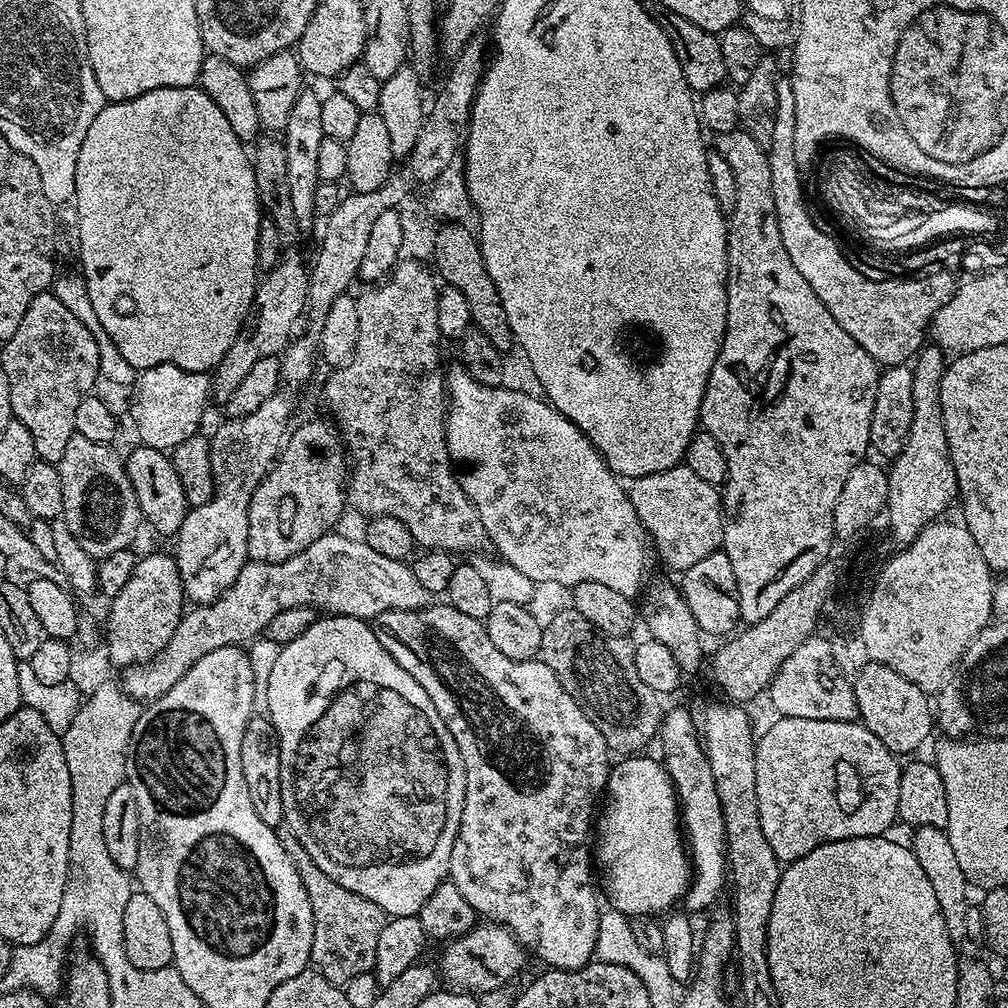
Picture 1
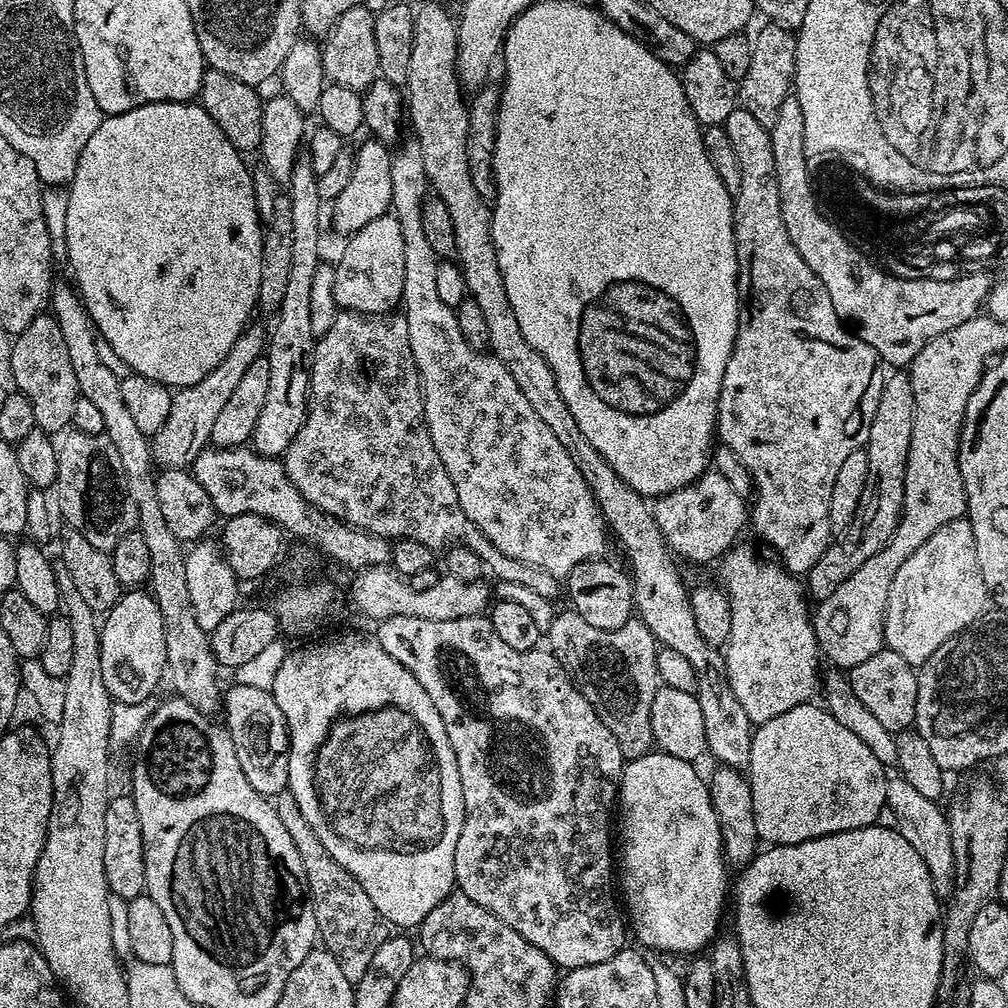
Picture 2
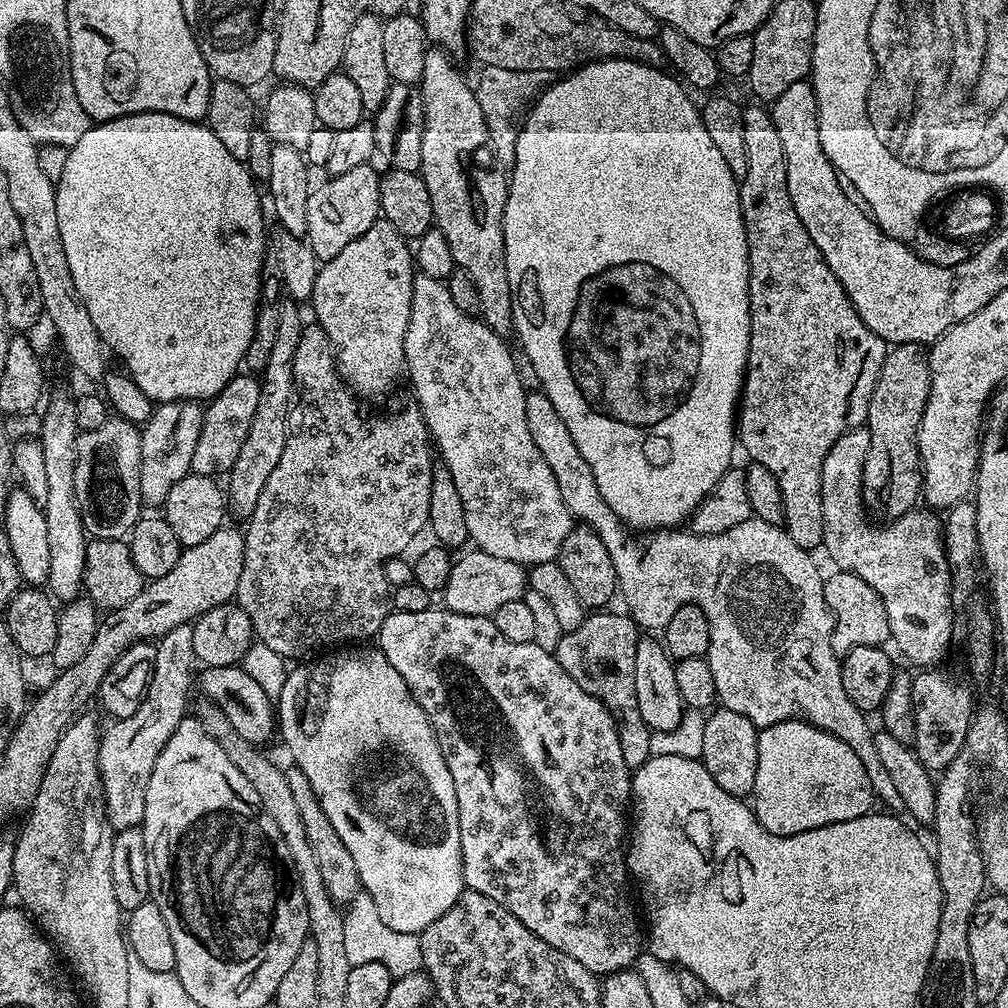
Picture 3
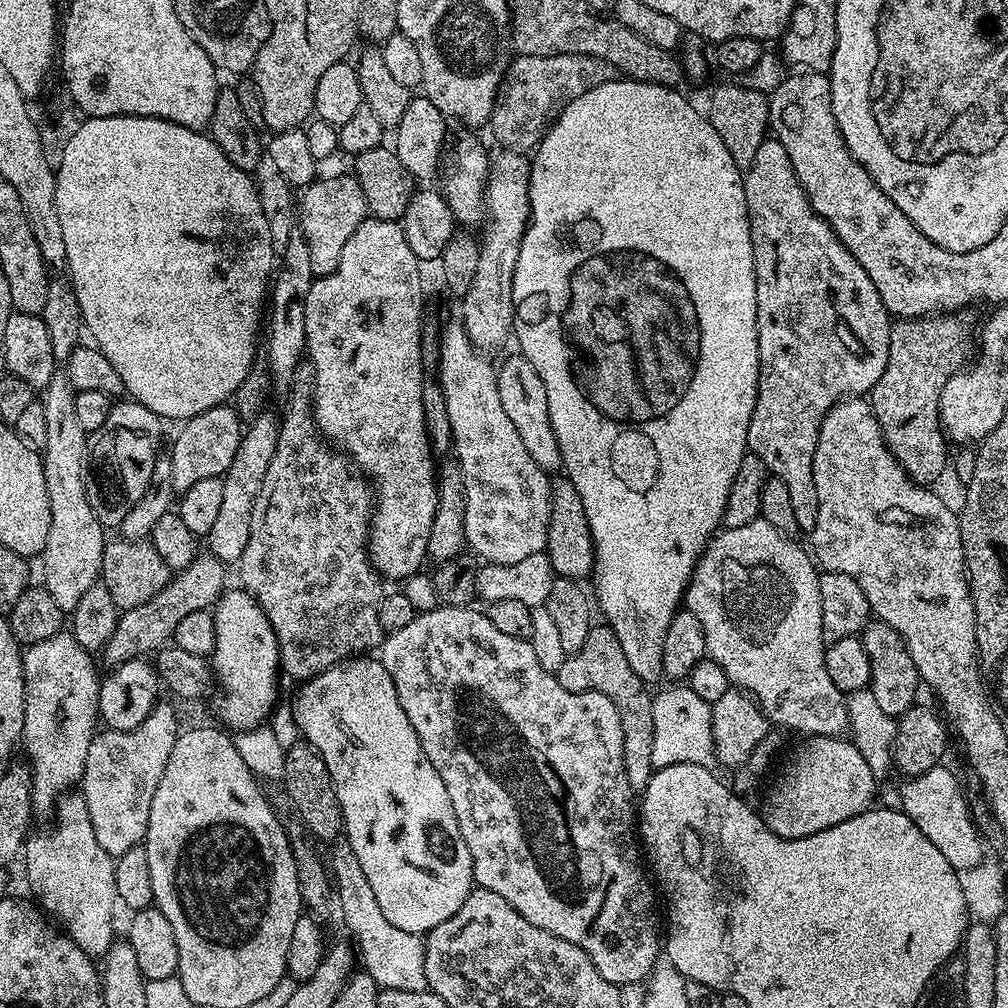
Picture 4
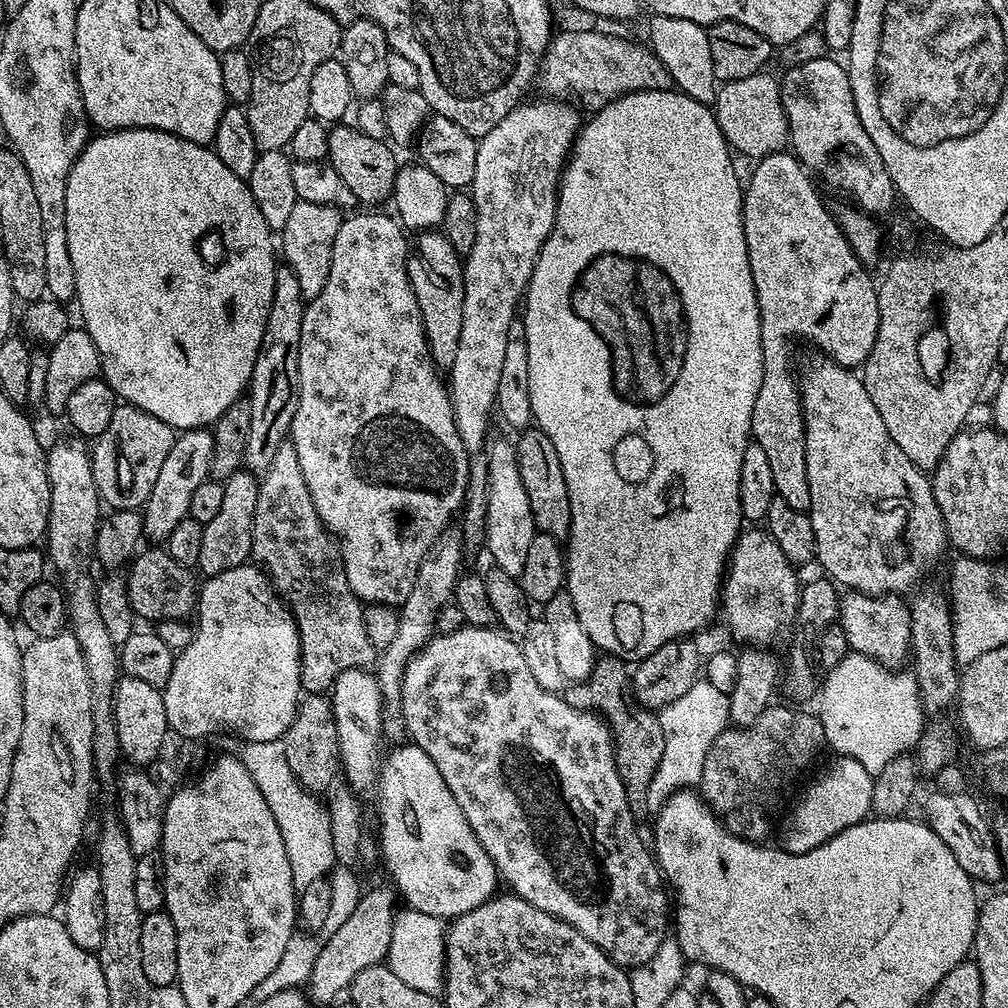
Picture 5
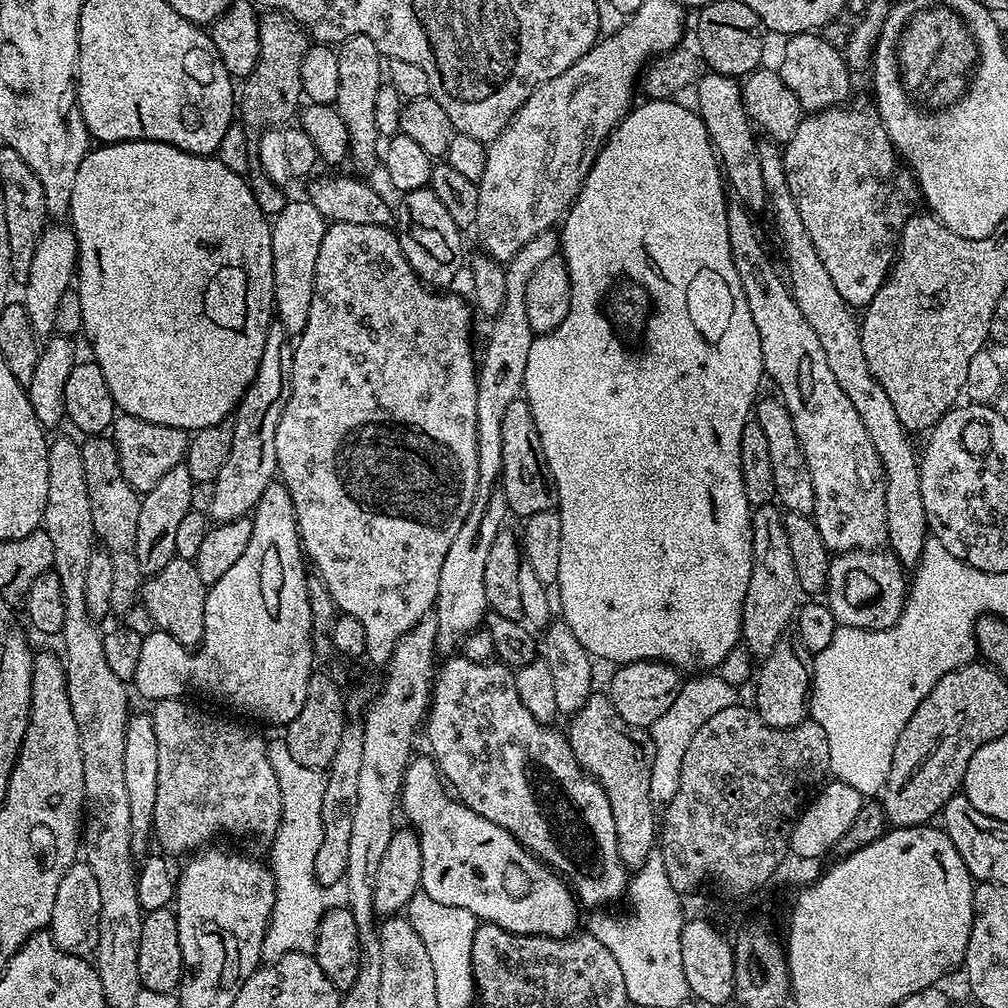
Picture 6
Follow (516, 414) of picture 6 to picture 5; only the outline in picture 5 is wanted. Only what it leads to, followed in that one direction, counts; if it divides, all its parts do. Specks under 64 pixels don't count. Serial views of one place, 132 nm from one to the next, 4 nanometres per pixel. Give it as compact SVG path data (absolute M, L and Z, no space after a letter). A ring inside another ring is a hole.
M529 426L519 433L520 440L515 441L516 457L520 463L522 482L530 498L530 510L534 514L537 533L557 538L567 537L571 528L570 498L566 490L566 478L562 478L562 466L558 462L558 453L554 451L554 442L541 428Z

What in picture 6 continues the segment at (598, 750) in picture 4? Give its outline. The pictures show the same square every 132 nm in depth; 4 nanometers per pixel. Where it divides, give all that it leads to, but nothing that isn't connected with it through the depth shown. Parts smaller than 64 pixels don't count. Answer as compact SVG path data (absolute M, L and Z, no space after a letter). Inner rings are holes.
M456 654L451 658L445 659L439 665L438 671L434 676L432 698L426 717L426 732L427 728L428 744L432 747L430 755L436 761L439 775L447 781L450 788L450 783L452 783L453 789L451 788L451 791L455 793L460 803L470 810L474 810L474 814L478 814L482 818L486 818L490 822L494 822L498 826L505 828L536 859L548 865L552 871L559 872L567 880L569 888L572 889L572 895L576 897L577 901L585 909L587 909L586 907L590 908L588 910L603 909L605 906L608 906L604 904L612 904L619 896L621 899L627 893L630 872L618 854L618 834L614 826L614 810L610 806L610 798L606 798L606 790L602 790L600 783L585 772L584 767L578 762L578 758L574 758L574 750L570 750L570 742L567 735L561 729L559 732L556 726L540 724L538 718L534 718L534 714L530 714L530 710L526 710L526 706L522 706L522 698L518 698L518 690L516 689L516 674L509 665L503 662L483 664L482 662L467 660L463 654Z

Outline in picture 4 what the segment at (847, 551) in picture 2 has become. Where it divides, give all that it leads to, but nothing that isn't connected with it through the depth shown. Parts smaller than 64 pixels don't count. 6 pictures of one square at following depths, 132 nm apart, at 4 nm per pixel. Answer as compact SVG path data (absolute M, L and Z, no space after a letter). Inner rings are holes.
M933 314L900 318L892 325L886 370L882 370L882 378L878 378L878 382L872 387L870 403L878 418L878 426L882 430L884 440L888 443L888 449L916 484L935 485L935 480L944 472L944 463L946 465L949 463L950 450L948 452L947 448L949 445L946 443L944 429L940 426L942 386L946 386L952 375L965 367L973 348L974 324L972 328L971 322L964 317L964 314Z

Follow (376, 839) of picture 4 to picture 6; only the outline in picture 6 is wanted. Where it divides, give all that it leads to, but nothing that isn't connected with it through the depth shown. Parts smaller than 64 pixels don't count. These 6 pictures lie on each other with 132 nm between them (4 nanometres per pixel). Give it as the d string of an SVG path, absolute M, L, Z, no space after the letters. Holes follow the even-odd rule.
M417 755L408 763L408 769L404 775L404 789L400 792L399 807L402 809L403 815L405 812L405 814L412 819L412 821L410 821L411 827L418 831L420 838L420 845L422 846L422 882L420 886L423 892L430 894L430 898L434 898L436 902L442 902L442 906L462 906L462 910L470 910L470 914L474 914L477 921L486 924L497 924L498 926L502 926L502 930L510 930L514 934L549 936L550 938L558 938L559 940L564 939L565 936L573 935L573 933L577 931L576 923L580 920L581 909L578 907L576 897L572 895L572 889L569 888L567 880L565 880L559 872L552 871L548 865L536 859L536 857L533 856L523 844L519 844L505 828L498 826L494 822L490 822L486 818L482 818L478 814L474 814L474 810L470 810L464 804L461 804L459 799L451 798L452 800L448 800L449 793L446 791L446 788L446 793L444 793L443 787L445 788L445 785L438 775L436 761L432 759L431 755Z

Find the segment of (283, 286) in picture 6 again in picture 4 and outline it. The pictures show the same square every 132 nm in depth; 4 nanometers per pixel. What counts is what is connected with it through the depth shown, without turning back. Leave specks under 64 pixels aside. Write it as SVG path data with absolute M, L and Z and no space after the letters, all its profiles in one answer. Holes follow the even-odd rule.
M355 175L328 176L315 179L298 196L298 228L310 246L310 270L313 277L334 274L342 259L342 246L350 242L350 234L369 215L368 203Z

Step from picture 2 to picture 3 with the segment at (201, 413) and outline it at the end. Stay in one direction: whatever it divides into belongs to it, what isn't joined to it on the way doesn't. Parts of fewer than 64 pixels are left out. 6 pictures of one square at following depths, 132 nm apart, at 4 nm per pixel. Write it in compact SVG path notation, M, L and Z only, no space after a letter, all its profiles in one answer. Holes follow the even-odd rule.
M172 401L153 409L150 420L142 426L139 440L139 494L143 507L163 507L171 487L191 473L192 457L203 421L203 407L197 401Z

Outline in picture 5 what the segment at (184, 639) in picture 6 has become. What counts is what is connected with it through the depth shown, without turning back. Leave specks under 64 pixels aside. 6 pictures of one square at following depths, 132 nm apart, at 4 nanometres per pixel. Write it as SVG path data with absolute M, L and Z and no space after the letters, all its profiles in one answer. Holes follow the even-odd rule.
M152 546L149 552L141 551L127 565L126 579L128 581L128 597L133 613L149 622L157 620L188 620L189 617L197 611L198 608L198 580L191 576L192 572L175 561L163 547Z

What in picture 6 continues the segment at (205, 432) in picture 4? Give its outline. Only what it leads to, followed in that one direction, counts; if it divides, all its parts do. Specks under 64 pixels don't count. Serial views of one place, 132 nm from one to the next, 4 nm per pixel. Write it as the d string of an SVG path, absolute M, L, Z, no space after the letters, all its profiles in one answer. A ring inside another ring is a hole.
M187 463L174 466L154 486L154 490L143 493L138 510L138 566L145 577L153 576L166 562L177 559L175 542L177 527L188 511L192 510L192 475Z

